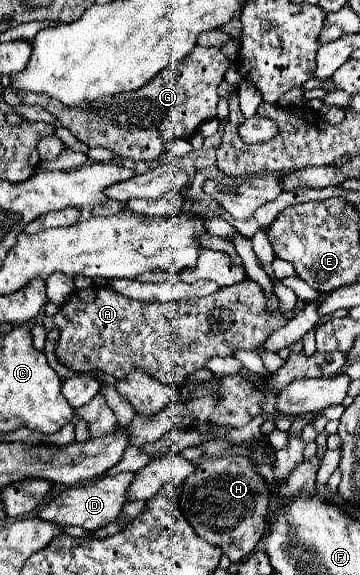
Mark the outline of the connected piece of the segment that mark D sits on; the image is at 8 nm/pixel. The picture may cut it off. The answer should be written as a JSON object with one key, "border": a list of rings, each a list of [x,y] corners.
{"border":[[[117,473],[117,475],[103,475],[95,481],[87,481],[81,487],[69,487],[55,495],[43,509],[37,511],[37,517],[43,521],[57,523],[61,527],[65,525],[77,525],[83,527],[85,531],[95,531],[99,527],[105,527],[107,523],[115,521],[123,505],[127,503],[127,489],[133,481],[133,473]]]}

